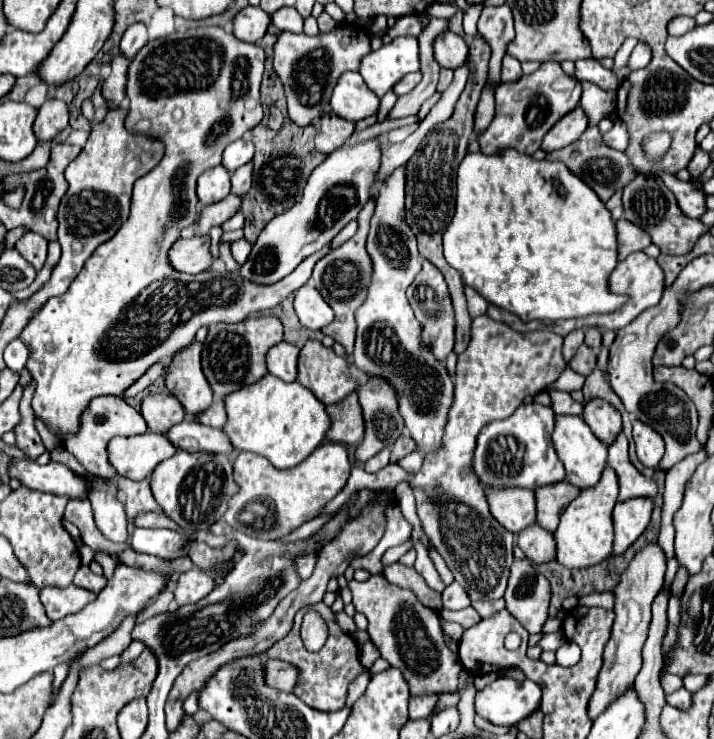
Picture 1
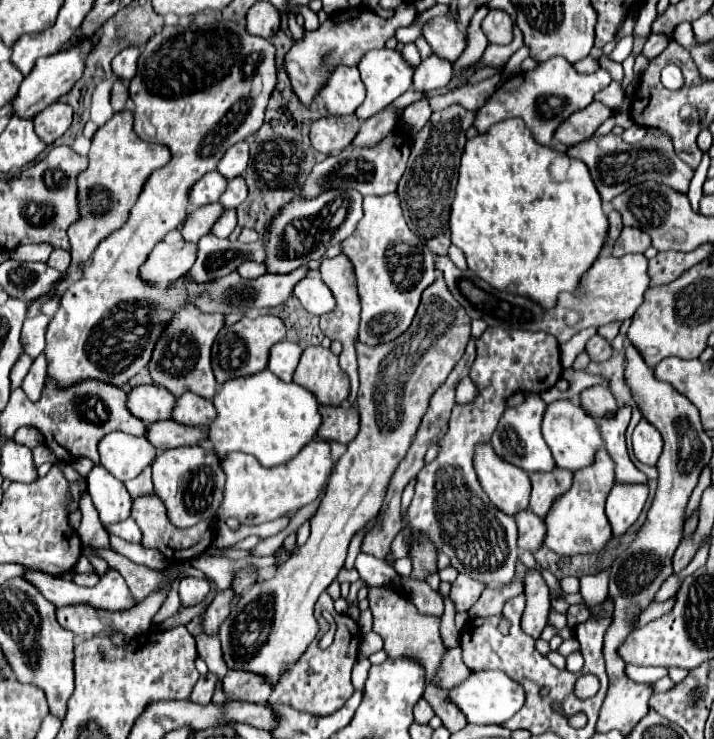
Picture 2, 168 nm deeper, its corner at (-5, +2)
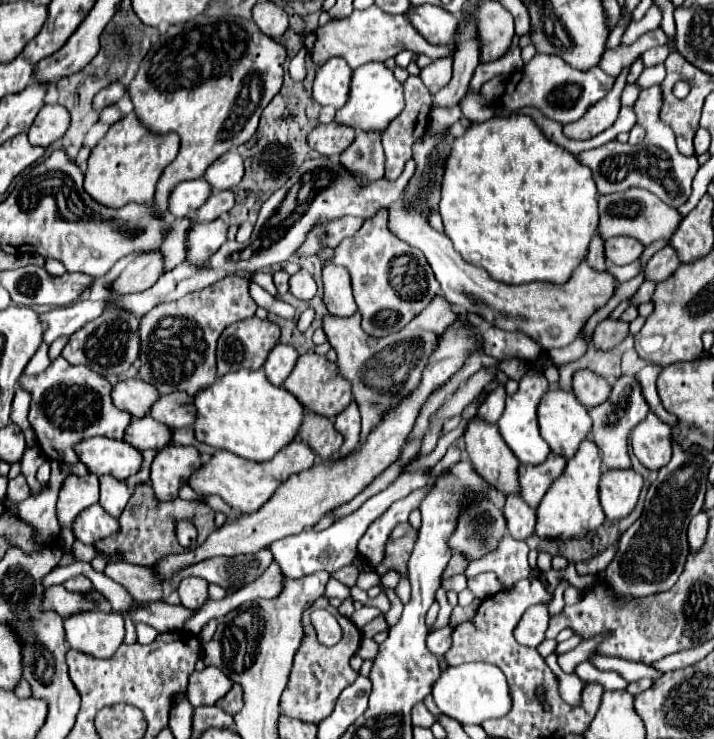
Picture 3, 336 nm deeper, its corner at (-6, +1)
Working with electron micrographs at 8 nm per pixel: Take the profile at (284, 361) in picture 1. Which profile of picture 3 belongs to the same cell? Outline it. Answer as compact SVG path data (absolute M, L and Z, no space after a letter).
M276 344L266 362L264 362L264 372L266 372L266 378L274 384L274 386L282 386L282 382L288 378L288 374L292 372L294 364L298 360L298 352L288 346L288 344Z

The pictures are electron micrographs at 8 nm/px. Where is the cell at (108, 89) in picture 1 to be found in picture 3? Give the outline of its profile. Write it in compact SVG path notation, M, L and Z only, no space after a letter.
M108 106L108 108L104 108L104 110L100 112L100 122L108 124L108 126L112 126L114 122L118 122L120 118L122 118L122 116L120 116L118 106Z

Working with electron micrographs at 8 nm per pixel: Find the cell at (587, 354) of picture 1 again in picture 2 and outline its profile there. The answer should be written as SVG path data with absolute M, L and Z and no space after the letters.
M591 337L589 341L587 341L587 347L585 347L585 351L587 351L587 355L591 357L591 361L595 361L595 363L601 363L601 361L607 361L609 357L611 357L611 345L609 345L609 341L605 341L603 337Z

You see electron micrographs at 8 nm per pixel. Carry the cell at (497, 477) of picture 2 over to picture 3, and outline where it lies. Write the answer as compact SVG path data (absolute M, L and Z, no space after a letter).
M474 418L468 422L466 434L464 434L464 442L466 442L466 452L470 456L470 462L474 466L474 470L488 480L496 490L504 492L504 494L518 494L520 492L520 484L518 484L518 458L514 458L514 452L506 446L506 442L502 442L500 430L496 424L490 424L482 418Z

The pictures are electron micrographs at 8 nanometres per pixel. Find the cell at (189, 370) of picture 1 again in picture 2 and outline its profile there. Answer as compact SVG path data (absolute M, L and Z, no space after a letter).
M187 305L177 317L169 323L165 333L161 335L159 343L155 345L149 371L157 385L169 389L175 397L181 397L181 393L195 393L205 399L213 399L217 393L215 375L211 369L211 345L223 327L223 315L205 315L197 311L193 305Z

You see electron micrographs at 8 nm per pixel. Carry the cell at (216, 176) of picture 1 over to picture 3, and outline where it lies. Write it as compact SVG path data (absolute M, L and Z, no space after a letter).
M204 178L188 180L178 186L174 186L170 198L168 198L168 212L174 218L188 218L192 216L202 202L210 196L210 184L204 182Z

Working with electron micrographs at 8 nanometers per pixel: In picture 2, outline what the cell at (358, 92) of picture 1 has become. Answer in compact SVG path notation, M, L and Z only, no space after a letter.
M339 65L319 95L327 103L327 111L331 115L355 113L365 99L365 85L361 85L361 75L357 73L357 67Z

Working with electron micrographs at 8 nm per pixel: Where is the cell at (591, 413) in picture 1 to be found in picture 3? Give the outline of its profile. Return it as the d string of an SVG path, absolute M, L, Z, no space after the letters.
M578 370L572 378L572 392L574 396L588 408L602 404L610 396L610 384L590 370Z

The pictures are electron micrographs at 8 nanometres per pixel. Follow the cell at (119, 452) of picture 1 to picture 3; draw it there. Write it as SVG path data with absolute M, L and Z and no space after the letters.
M88 438L78 442L74 452L78 454L78 460L88 468L88 472L96 476L110 474L118 480L126 480L128 476L136 474L142 464L140 452L122 440Z

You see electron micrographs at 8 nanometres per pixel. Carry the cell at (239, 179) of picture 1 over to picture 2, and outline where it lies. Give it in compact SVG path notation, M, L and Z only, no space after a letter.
M235 177L233 181L229 181L227 191L221 195L221 205L225 209L235 209L239 207L243 201L247 199L247 183L243 177Z

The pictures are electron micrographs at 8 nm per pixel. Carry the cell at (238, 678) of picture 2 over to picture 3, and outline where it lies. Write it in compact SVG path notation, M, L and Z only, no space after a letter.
M234 684L232 690L224 698L220 698L216 702L216 706L222 708L230 716L234 716L236 712L240 712L240 708L242 708L242 686L240 684Z

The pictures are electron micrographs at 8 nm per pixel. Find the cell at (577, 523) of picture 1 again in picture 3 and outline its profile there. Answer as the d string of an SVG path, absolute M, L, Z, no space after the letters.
M582 440L578 452L574 458L568 460L564 474L554 480L550 490L544 494L542 502L536 508L536 534L540 538L572 538L572 536L584 536L604 522L604 512L598 500L598 482L602 474L602 460L598 446L594 446L592 440Z

